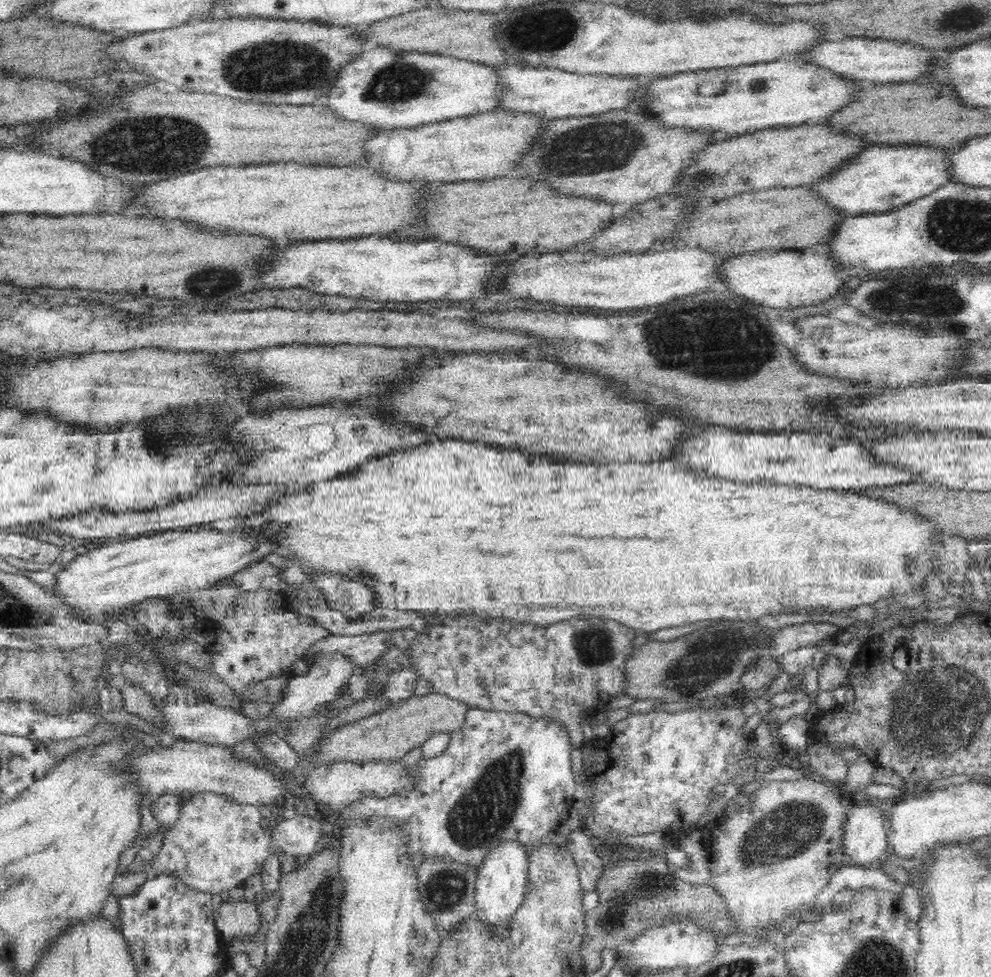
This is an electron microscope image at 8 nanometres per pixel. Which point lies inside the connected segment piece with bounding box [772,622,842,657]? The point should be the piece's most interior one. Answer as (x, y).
(801, 635)

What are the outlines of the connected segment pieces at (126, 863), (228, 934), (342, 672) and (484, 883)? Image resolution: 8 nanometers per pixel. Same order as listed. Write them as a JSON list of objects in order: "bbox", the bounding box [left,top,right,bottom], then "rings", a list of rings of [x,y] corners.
[{"bbox":[117,826,170,873],"rings":[[[160,826],[158,832],[151,835],[139,832],[139,835],[135,838],[134,846],[124,850],[124,853],[120,856],[117,873],[144,873],[149,870],[162,847],[164,832],[167,832],[168,829],[170,828]]]},{"bbox":[215,901,262,944],"rings":[[[224,901],[218,908],[215,927],[225,944],[234,936],[256,934],[262,926],[262,914],[258,912],[256,901]]]},{"bbox":[272,652,359,719],"rings":[[[332,652],[320,656],[315,660],[304,676],[296,675],[287,681],[287,686],[283,690],[283,697],[280,702],[274,704],[272,715],[288,716],[288,719],[298,719],[302,716],[311,716],[318,704],[330,702],[340,695],[341,688],[349,682],[350,674],[354,675],[359,669],[355,662],[345,654]]]},{"bbox":[475,838,530,934],"rings":[[[517,838],[502,840],[478,868],[479,875],[475,884],[475,913],[490,924],[491,930],[495,930],[497,934],[502,934],[506,930],[504,924],[512,920],[524,898],[530,864],[526,848],[527,843],[520,842]]]}]

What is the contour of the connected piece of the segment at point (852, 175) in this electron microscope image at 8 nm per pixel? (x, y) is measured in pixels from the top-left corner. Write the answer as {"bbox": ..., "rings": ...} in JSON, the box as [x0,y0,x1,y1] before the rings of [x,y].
{"bbox":[812,144,952,217],"rings":[[[918,144],[874,145],[844,163],[838,172],[819,180],[812,187],[828,204],[846,217],[887,213],[916,199],[924,198],[952,182],[951,154],[940,146]]]}

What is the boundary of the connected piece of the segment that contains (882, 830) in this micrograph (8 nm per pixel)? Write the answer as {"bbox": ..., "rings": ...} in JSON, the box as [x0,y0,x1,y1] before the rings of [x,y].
{"bbox":[843,804,889,867],"rings":[[[851,804],[847,807],[847,819],[844,823],[843,847],[846,848],[846,857],[850,859],[850,866],[868,867],[876,865],[886,856],[886,847],[889,845],[887,839],[886,823],[889,816],[878,806],[863,806]]]}

